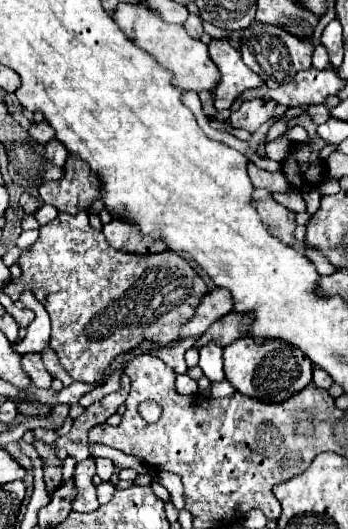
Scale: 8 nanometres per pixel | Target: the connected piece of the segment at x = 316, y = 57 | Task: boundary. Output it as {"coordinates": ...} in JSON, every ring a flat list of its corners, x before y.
{"coordinates":[[317,45,315,47,315,53,313,53,313,67,323,71,323,69,329,69,331,67,331,61,329,61,329,53,323,45]]}

